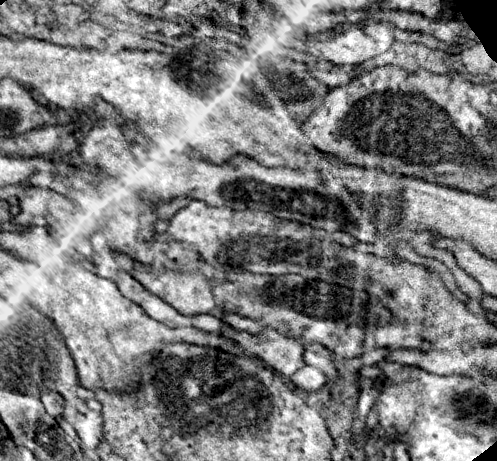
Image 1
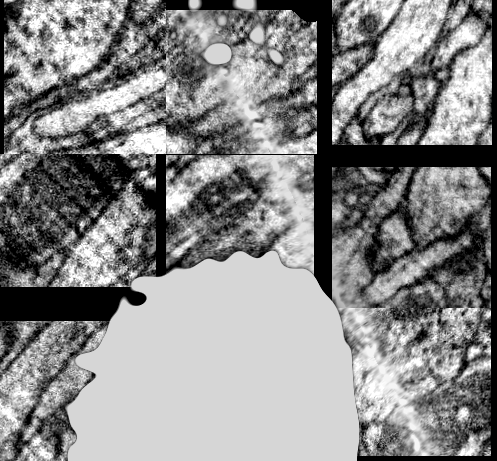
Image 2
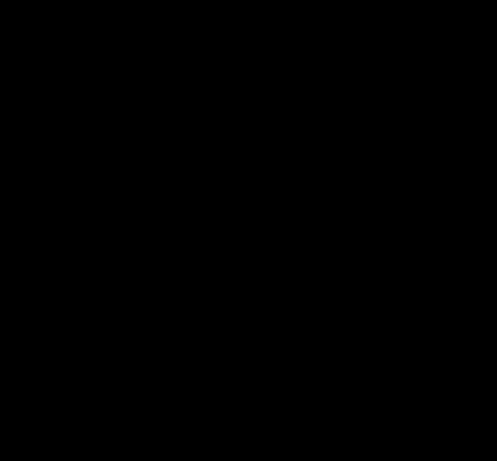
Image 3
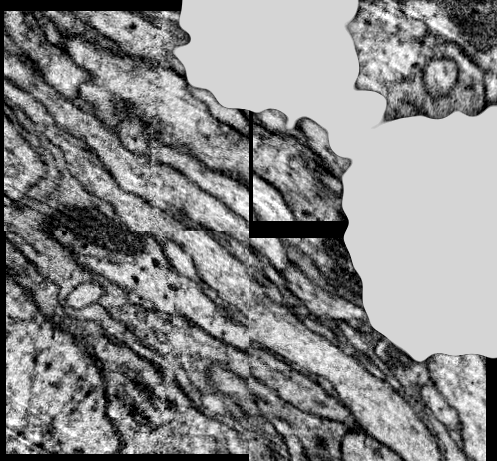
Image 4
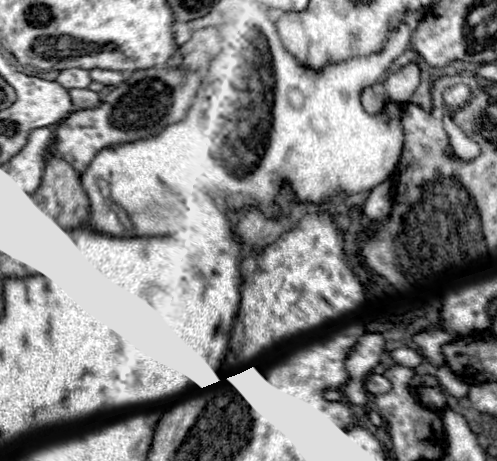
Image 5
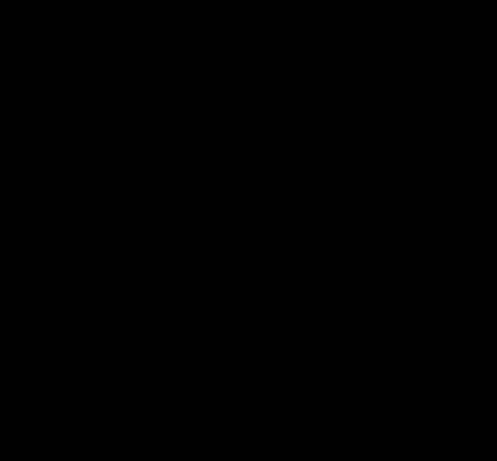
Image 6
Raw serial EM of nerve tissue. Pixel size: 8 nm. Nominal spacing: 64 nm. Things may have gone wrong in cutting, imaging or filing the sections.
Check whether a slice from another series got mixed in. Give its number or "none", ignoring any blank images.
5

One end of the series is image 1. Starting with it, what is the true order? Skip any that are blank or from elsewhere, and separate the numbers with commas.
1, 2, 4

